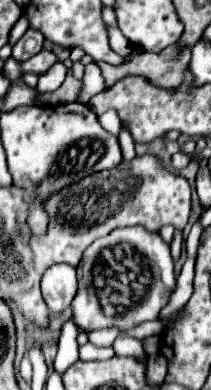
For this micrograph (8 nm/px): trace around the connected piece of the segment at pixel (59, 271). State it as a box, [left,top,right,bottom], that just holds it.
[41,264,77,314]

